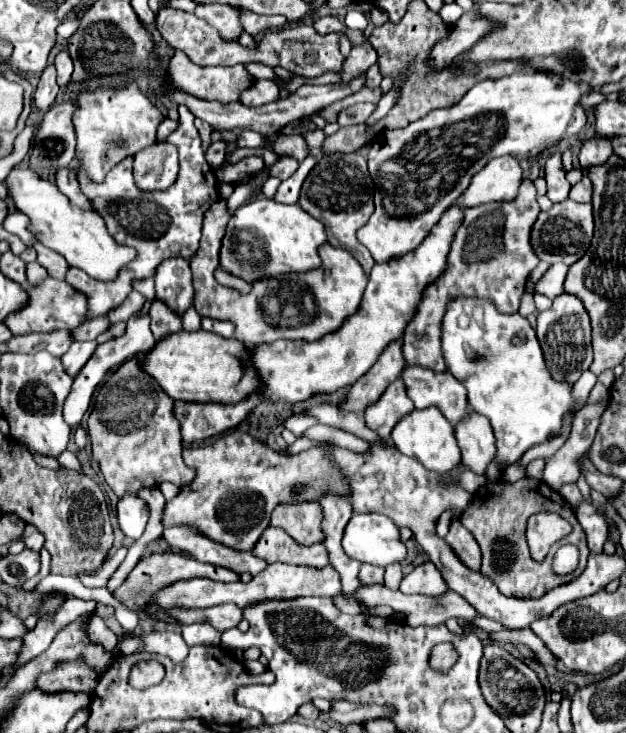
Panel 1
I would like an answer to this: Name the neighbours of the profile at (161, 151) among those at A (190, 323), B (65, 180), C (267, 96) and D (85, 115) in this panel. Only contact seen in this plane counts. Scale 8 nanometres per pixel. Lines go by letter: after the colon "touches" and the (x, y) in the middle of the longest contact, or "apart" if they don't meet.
A: apart
B: apart
C: apart
D: touches (144, 149)

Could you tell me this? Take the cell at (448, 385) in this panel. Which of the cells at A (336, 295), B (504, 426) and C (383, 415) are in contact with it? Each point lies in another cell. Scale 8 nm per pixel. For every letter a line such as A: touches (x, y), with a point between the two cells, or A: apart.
A: apart
B: touches (463, 387)
C: touches (407, 392)

